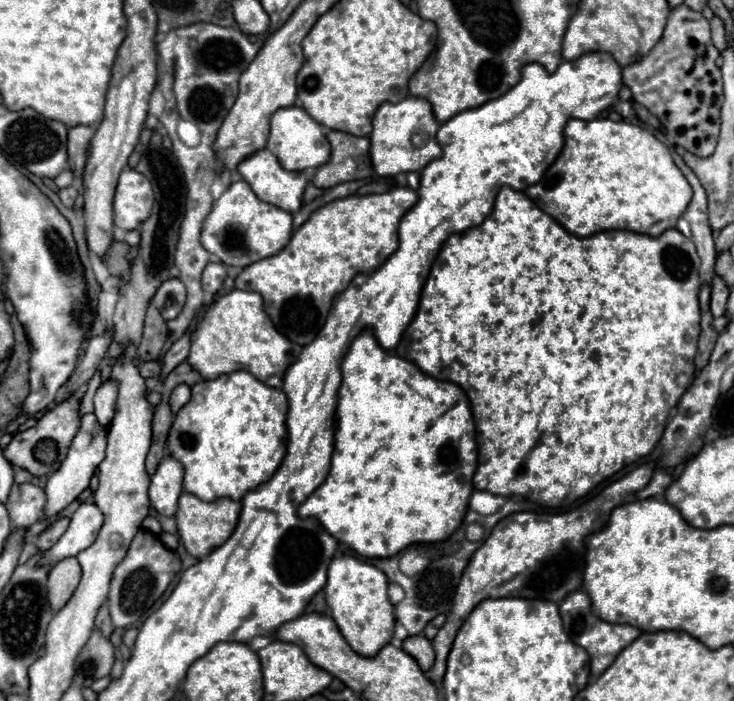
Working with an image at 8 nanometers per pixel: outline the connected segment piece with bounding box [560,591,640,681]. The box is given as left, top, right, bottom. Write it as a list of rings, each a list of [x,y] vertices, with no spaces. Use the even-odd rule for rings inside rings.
[[[584,591],[570,593],[560,603],[560,615],[562,615],[564,629],[570,635],[570,639],[590,653],[590,681],[596,681],[606,671],[606,667],[612,665],[616,655],[640,635],[640,629],[636,629],[632,625],[612,625],[612,623],[606,623],[600,617],[596,617],[590,609],[590,599]]]

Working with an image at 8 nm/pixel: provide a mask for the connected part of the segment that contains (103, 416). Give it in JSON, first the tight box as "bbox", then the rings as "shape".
{"bbox":[94,379,118,425],"shape":[[[116,379],[104,381],[94,395],[94,415],[102,425],[108,425],[112,421],[116,399],[118,399],[118,381]]]}

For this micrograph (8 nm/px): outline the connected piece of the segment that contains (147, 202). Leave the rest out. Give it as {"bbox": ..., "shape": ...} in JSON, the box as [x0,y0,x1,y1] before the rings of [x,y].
{"bbox":[114,169,154,231],"shape":[[[124,169],[114,195],[114,225],[126,231],[138,229],[154,205],[152,183],[136,169]]]}

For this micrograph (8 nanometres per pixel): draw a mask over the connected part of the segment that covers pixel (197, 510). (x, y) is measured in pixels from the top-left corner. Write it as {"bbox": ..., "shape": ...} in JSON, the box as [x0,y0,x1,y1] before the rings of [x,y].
{"bbox":[176,493,240,559],"shape":[[[182,493],[178,499],[178,511],[176,511],[178,533],[180,533],[180,539],[184,541],[186,551],[198,559],[206,557],[212,549],[220,547],[232,535],[238,523],[238,517],[240,517],[240,503],[234,499],[218,499],[218,501],[206,503],[192,493]]]}

